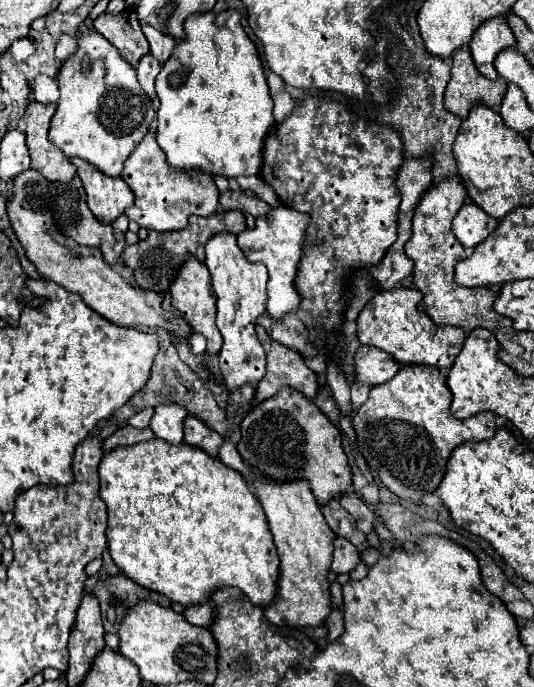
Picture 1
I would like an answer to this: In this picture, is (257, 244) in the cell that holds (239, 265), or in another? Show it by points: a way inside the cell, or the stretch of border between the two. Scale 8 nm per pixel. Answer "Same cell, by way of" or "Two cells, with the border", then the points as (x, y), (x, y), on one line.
Two cells, with the border (237, 235), (237, 244), (247, 257), (247, 260), (259, 261), (267, 267), (269, 281), (267, 284), (268, 298), (266, 311)

